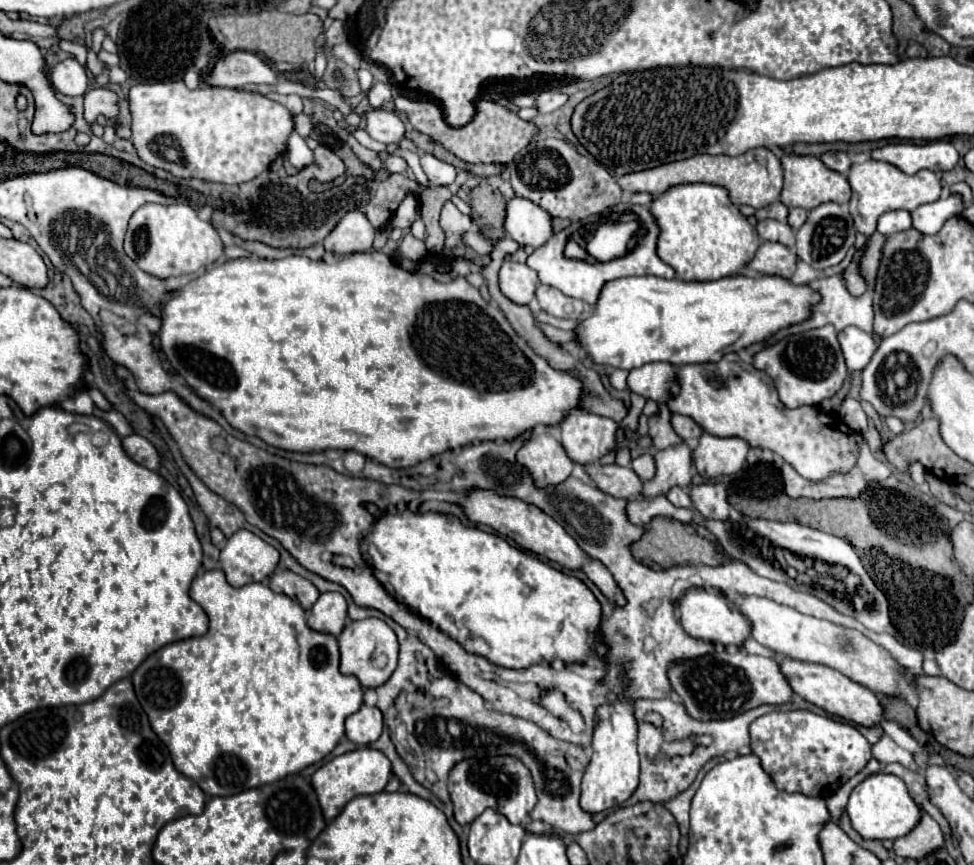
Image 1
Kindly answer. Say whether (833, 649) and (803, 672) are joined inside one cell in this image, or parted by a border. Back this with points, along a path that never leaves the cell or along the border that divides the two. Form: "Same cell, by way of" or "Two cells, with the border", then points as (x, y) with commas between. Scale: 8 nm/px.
Two cells, with the border (783, 654), (785, 657), (795, 658), (799, 661), (827, 665), (827, 667), (832, 667), (846, 675)

